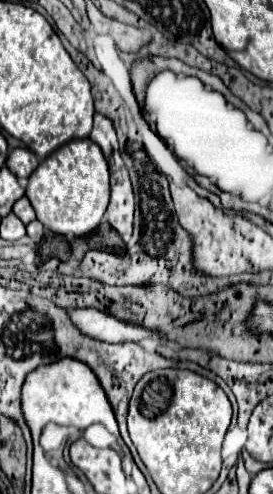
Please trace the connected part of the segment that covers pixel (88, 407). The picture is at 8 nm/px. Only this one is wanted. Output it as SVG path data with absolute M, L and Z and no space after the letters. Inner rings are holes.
M64 360L60 364L36 368L34 372L30 372L26 384L22 386L22 408L26 422L32 430L34 442L40 438L42 428L50 422L60 426L72 426L78 430L84 430L90 424L100 422L114 436L120 438L114 412L110 408L110 402L106 400L106 394L102 394L98 378L90 372L90 368L86 368L86 364L80 364L76 360Z

